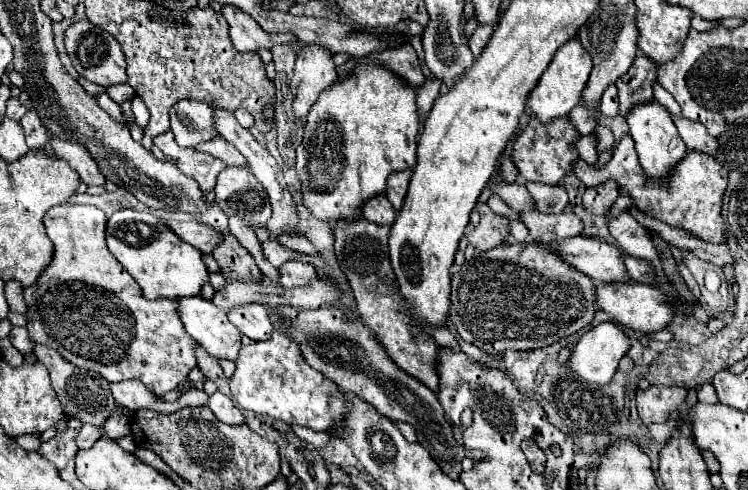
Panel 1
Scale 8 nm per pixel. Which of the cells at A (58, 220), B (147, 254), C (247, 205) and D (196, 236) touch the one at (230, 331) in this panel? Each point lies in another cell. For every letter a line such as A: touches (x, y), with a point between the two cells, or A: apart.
A: touches (182, 323)
B: touches (186, 296)
C: apart
D: apart

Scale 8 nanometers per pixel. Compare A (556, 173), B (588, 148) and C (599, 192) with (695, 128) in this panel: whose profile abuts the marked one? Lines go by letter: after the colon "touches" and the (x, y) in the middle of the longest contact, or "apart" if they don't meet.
A: apart
B: apart
C: apart

